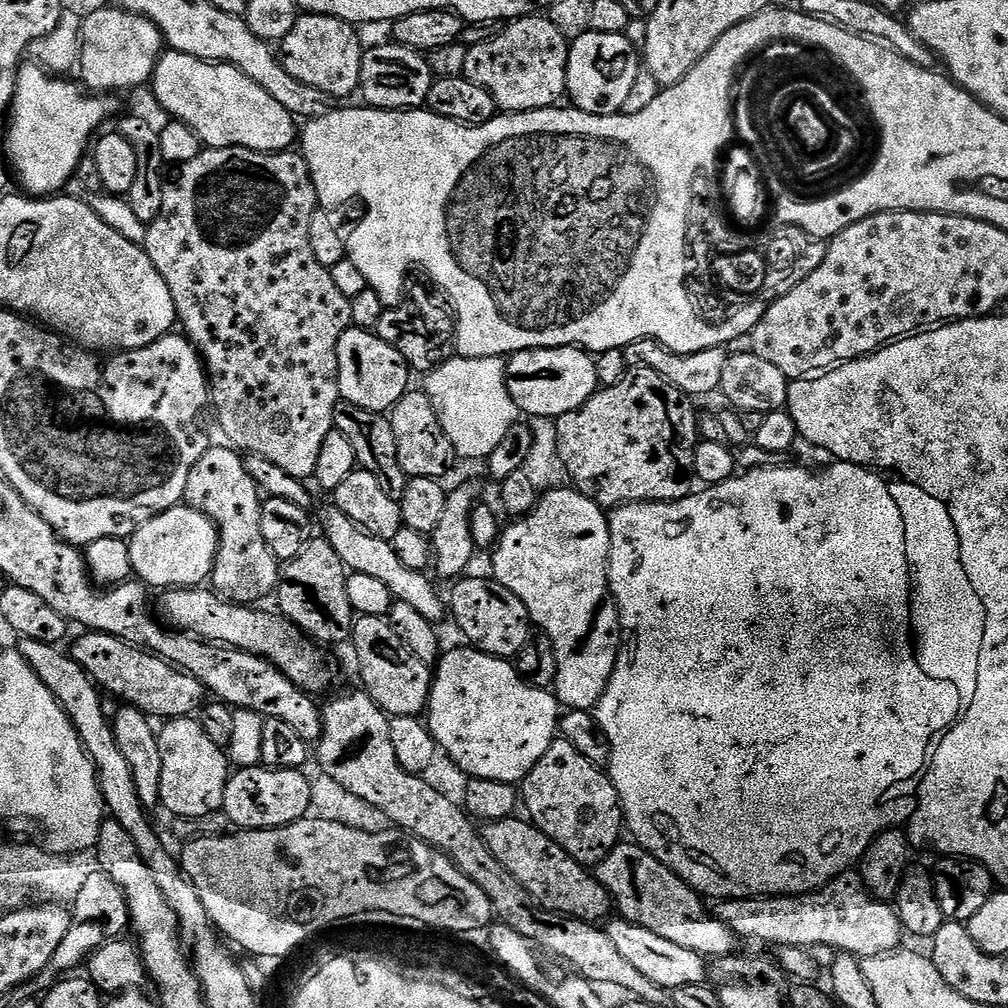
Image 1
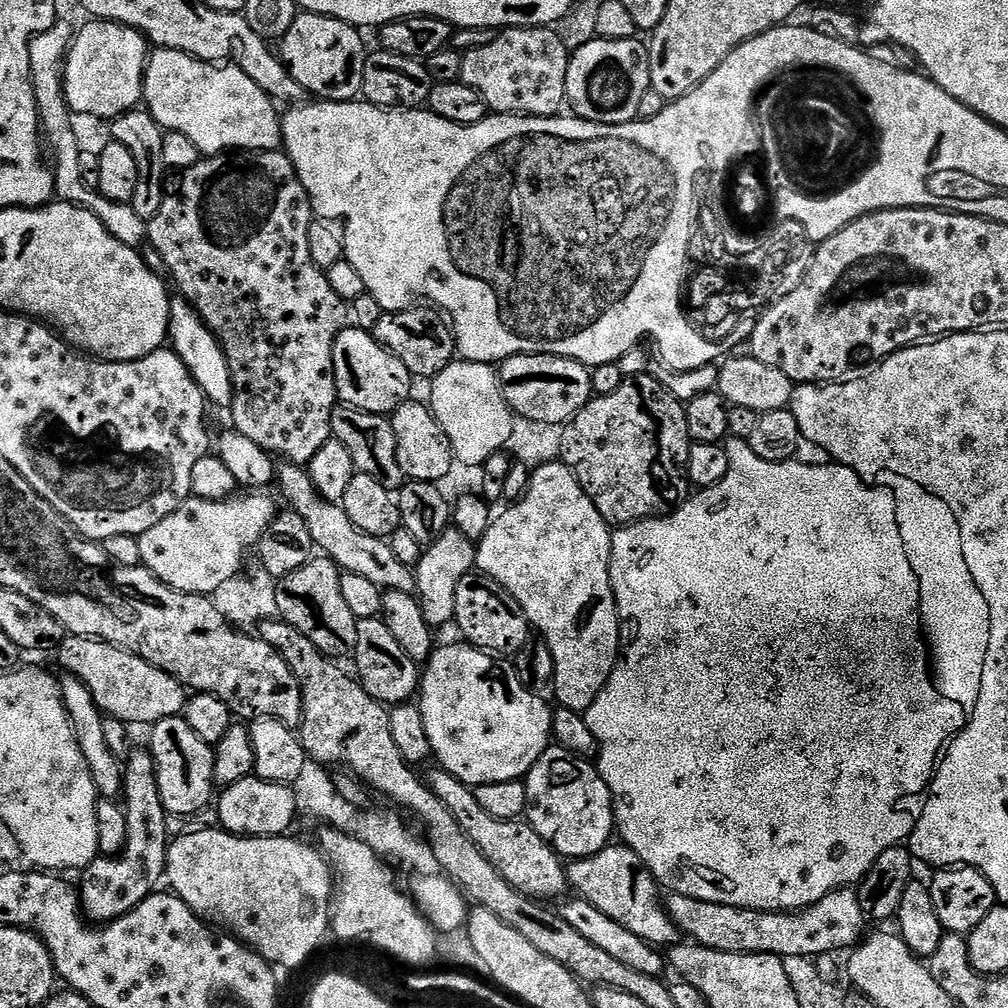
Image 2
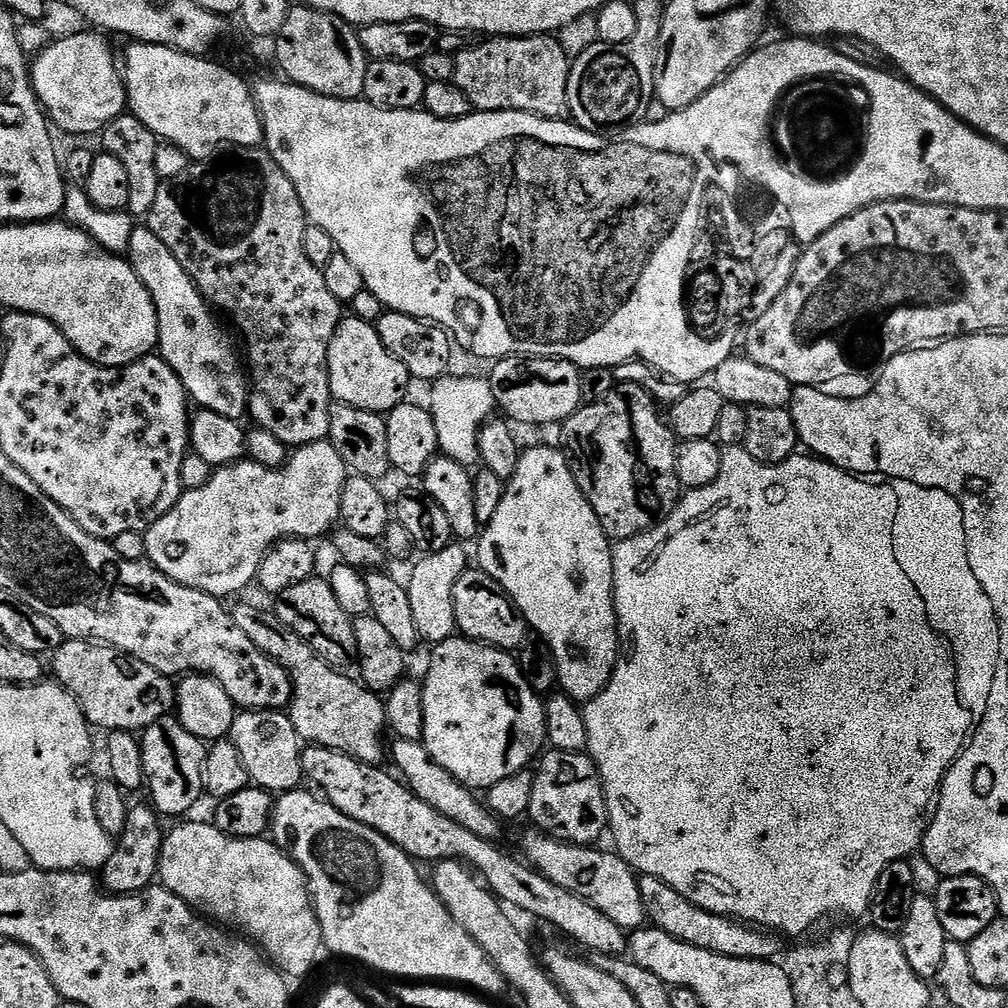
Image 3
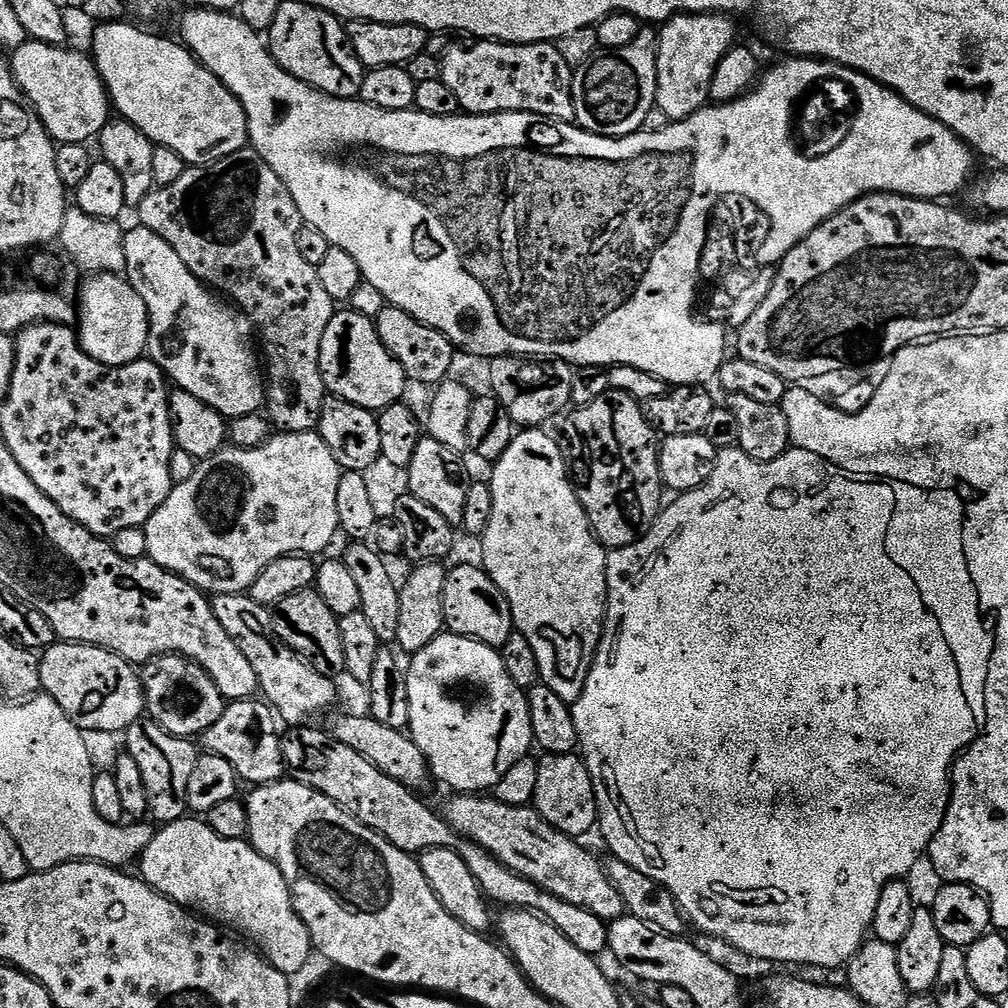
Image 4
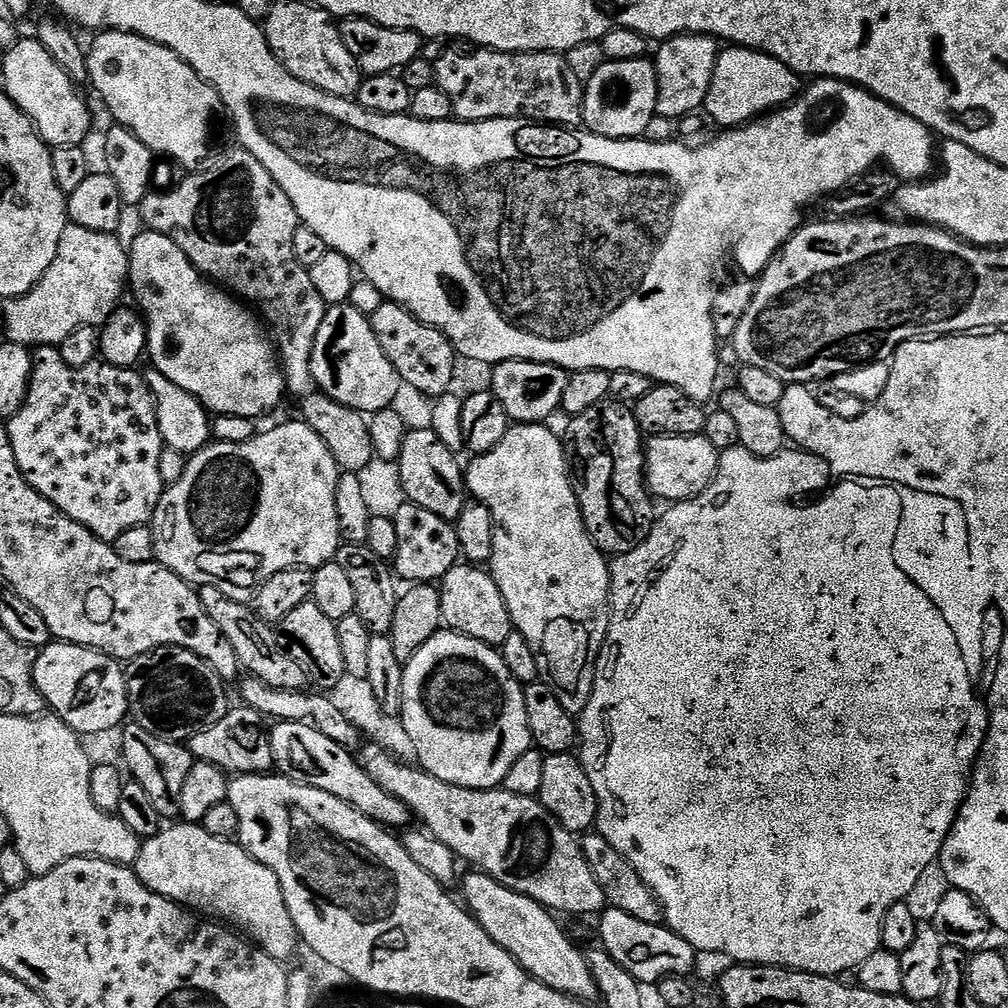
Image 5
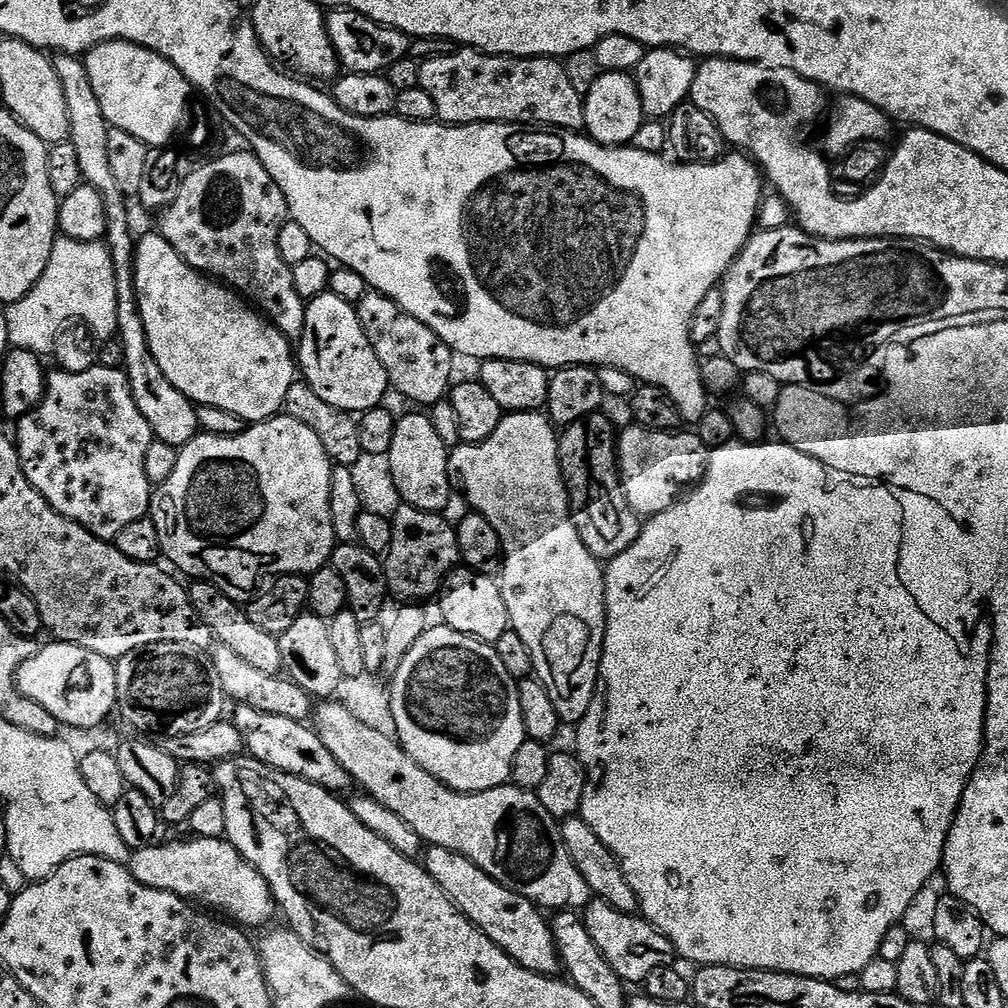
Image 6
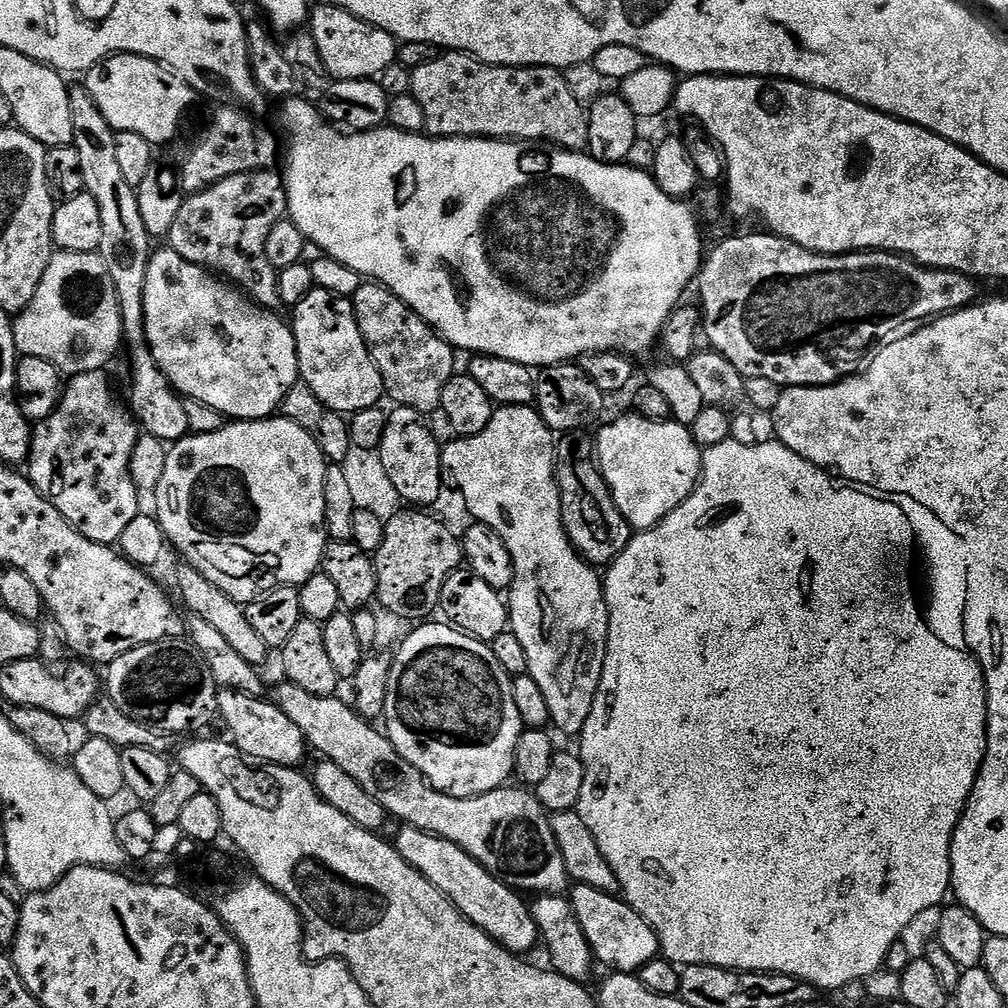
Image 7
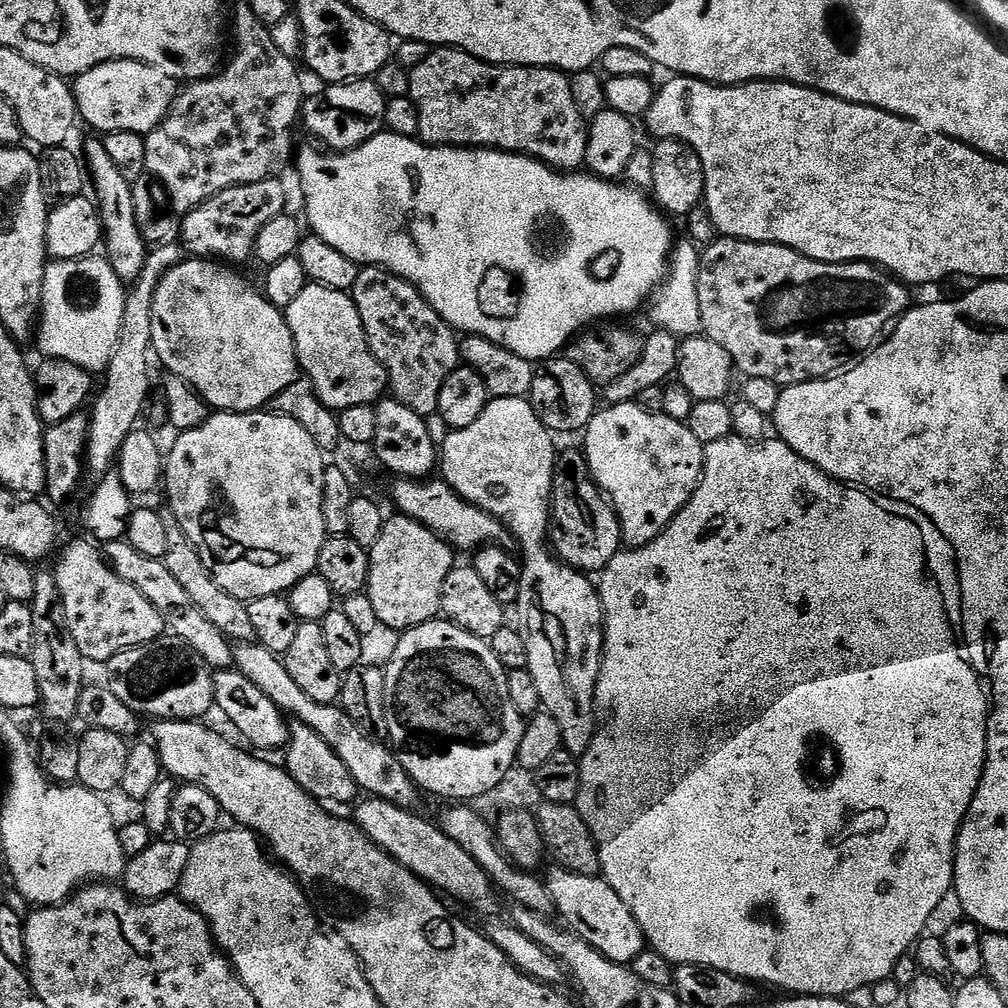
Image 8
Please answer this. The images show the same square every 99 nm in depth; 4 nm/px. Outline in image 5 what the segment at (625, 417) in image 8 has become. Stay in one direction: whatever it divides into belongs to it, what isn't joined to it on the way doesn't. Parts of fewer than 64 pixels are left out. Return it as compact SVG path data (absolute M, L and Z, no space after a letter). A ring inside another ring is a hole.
M703 434L698 436L654 436L647 441L644 449L644 482L657 501L679 502L700 496L712 484L716 470L722 459L721 449L710 446Z

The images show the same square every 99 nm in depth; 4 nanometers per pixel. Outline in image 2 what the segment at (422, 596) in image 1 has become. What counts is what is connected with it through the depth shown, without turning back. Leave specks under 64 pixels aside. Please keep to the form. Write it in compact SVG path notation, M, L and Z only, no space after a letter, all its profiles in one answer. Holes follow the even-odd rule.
M280 460L276 465L275 487L280 487L284 500L289 509L297 512L310 529L310 538L313 545L328 559L344 572L359 574L362 578L374 582L381 590L390 592L416 591L416 573L413 569L402 566L398 562L391 543L388 540L379 540L354 526L350 518L346 518L346 510L339 503L321 496L312 484L312 473L303 464L295 464L289 460Z

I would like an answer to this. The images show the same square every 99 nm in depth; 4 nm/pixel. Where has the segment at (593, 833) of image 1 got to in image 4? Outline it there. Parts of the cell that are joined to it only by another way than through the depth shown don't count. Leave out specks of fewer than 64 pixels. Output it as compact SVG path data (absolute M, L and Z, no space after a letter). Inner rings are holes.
M545 755L540 760L538 770L538 790L534 807L540 817L558 831L565 832L569 838L580 838L583 832L597 827L596 788L592 784L592 776L579 755L566 756Z

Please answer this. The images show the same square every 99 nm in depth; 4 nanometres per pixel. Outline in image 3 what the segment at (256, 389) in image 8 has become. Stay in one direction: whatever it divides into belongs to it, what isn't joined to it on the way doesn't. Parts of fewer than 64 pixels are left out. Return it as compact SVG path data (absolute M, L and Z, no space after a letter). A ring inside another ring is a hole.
M146 226L133 227L130 234L130 246L126 253L126 259L132 265L134 274L142 278L146 290L150 290L150 298L156 307L158 314L158 355L167 362L178 374L178 378L184 383L184 388L193 401L200 403L199 407L205 412L222 414L222 418L230 418L234 421L241 419L248 410L248 393L250 391L249 381L246 379L245 369L242 367L242 360L236 357L236 348L228 337L228 332L219 324L217 313L213 311L207 300L196 288L196 284L182 270L178 258L166 250L162 238L154 234Z

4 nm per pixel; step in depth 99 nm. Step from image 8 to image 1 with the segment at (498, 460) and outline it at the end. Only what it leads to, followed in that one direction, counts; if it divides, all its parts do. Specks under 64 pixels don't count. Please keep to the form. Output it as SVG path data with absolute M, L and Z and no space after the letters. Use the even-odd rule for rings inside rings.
M575 487L555 488L539 497L533 512L503 529L492 554L491 575L506 586L510 594L522 598L533 625L553 644L557 656L556 699L568 710L586 712L595 709L614 674L622 647L620 609L616 607L608 581L610 534L605 509L576 491Z

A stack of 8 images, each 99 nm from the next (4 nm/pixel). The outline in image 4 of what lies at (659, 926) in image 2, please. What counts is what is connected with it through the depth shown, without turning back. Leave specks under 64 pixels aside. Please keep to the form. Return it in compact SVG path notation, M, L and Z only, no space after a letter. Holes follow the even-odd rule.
M456 794L451 798L453 800L442 808L442 815L448 821L448 825L461 836L473 840L475 844L482 846L490 854L494 854L494 858L498 858L498 862L502 862L510 870L522 874L522 878L542 886L544 892L554 894L566 902L574 902L578 906L598 914L598 918L602 918L606 922L625 915L626 909L622 902L622 894L618 894L618 890L610 882L605 865L599 864L580 845L580 842L569 838L565 832L558 831L554 826L550 826L550 822L543 820L535 807L506 806L488 794Z

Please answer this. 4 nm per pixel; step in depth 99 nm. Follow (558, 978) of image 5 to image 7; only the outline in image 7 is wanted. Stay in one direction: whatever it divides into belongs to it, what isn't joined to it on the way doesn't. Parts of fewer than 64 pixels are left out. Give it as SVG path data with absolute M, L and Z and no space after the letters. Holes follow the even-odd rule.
M404 826L399 830L401 832L394 839L396 853L434 886L438 886L438 890L442 890L442 894L446 894L446 898L450 898L453 906L474 922L474 926L481 928L508 952L528 954L524 952L530 951L535 944L537 947L540 932L536 929L529 901L517 889L509 888L497 873L487 872L474 857L466 854L466 850L454 846L454 842L417 828Z

